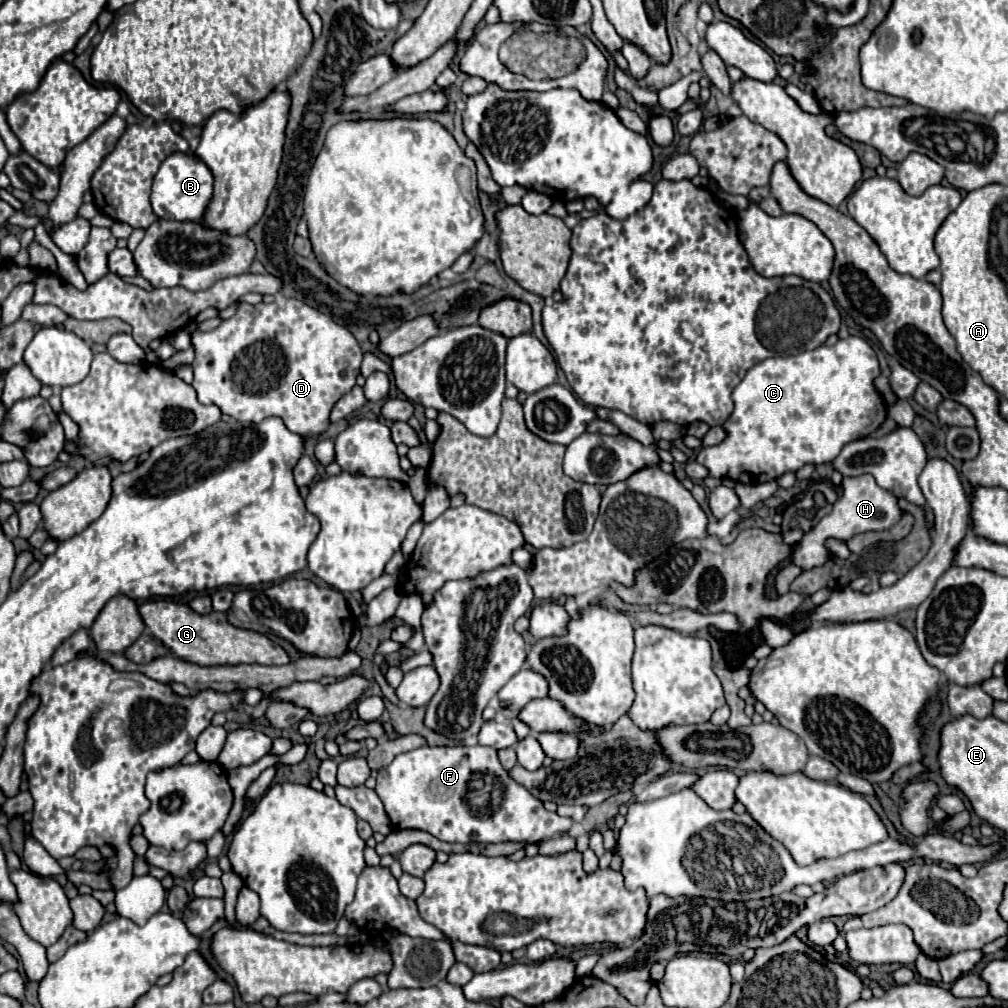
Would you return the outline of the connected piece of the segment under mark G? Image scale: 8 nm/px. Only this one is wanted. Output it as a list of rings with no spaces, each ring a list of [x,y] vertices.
[[[146,600],[140,604],[140,614],[146,628],[152,632],[156,640],[172,650],[172,654],[196,662],[200,666],[216,666],[216,664],[238,664],[238,662],[256,662],[256,664],[288,664],[288,652],[270,640],[264,634],[254,630],[242,630],[228,624],[222,612],[210,612],[208,616],[200,616],[192,612],[186,604],[176,604],[172,600]]]

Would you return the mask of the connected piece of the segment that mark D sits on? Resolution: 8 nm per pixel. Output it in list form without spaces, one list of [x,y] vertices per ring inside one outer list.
[[[292,300],[288,306],[290,310],[278,310],[274,302],[258,306],[242,302],[232,318],[224,320],[210,332],[200,332],[190,326],[188,332],[196,352],[192,362],[192,386],[202,404],[212,402],[222,410],[222,414],[228,414],[238,422],[262,422],[268,416],[278,416],[294,434],[322,434],[330,426],[330,412],[336,400],[356,386],[362,348],[348,328],[336,324],[330,316],[316,312],[316,308],[308,308],[308,304],[298,300]]]

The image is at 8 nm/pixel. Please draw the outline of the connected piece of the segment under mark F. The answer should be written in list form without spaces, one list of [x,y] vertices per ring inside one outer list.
[[[456,744],[456,746],[422,746],[398,754],[392,764],[378,770],[378,788],[374,788],[384,802],[386,814],[394,828],[416,828],[430,832],[442,842],[542,842],[572,828],[570,818],[550,814],[540,800],[536,800],[522,784],[512,780],[510,772],[500,764],[498,750],[482,744]]]

